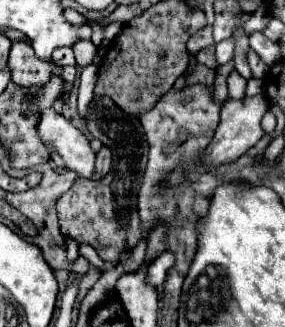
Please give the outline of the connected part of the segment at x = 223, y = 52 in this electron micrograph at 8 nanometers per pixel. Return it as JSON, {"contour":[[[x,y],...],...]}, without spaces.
{"contour":[[[232,38],[220,42],[220,44],[216,46],[216,64],[222,66],[222,64],[230,62],[230,60],[232,60],[232,52],[234,52],[234,40],[232,40]]]}

